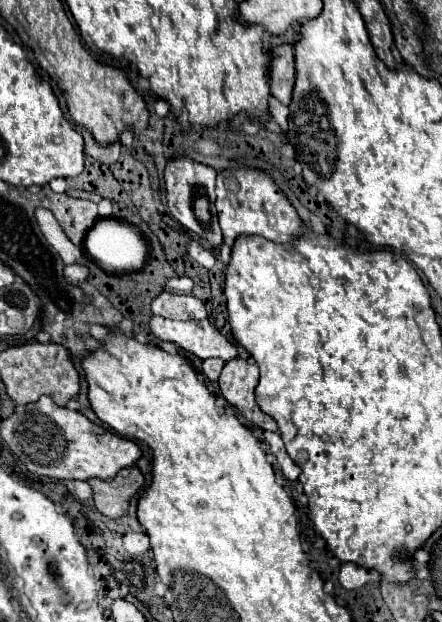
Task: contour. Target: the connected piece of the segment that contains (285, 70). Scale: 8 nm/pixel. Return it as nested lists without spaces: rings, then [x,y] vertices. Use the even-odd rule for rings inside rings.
[[[282,43],[272,51],[270,61],[270,93],[288,105],[294,87],[294,49],[290,43]]]

